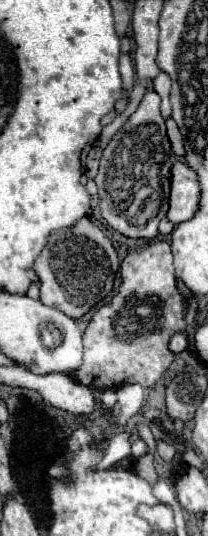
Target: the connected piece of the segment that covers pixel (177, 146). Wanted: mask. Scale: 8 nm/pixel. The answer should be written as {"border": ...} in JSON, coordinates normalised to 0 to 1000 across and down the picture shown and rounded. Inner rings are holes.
{"border":[[[832,220],[803,224],[803,254],[822,261],[822,284],[851,295],[870,295],[880,291],[880,257],[870,257],[870,246],[861,246],[861,239],[851,239],[851,231],[841,231]]]}

